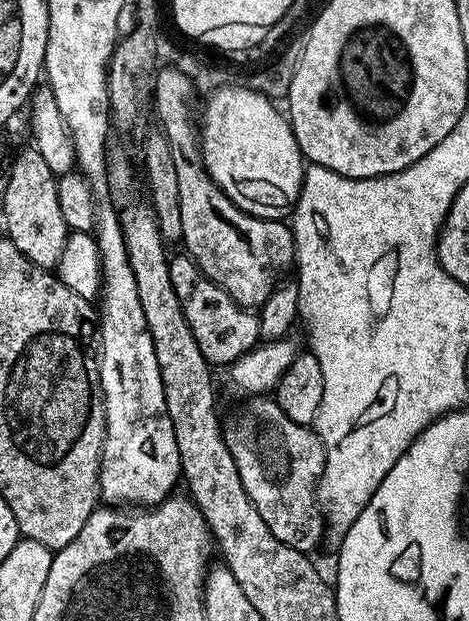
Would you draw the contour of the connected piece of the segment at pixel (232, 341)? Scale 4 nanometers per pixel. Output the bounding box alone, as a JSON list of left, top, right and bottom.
[168,253,261,365]

